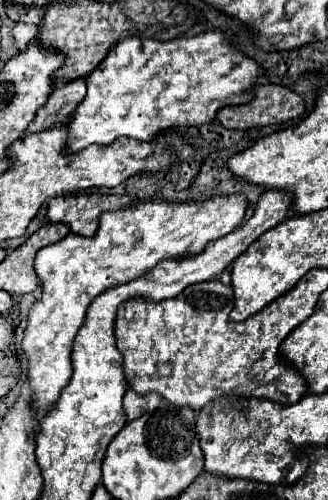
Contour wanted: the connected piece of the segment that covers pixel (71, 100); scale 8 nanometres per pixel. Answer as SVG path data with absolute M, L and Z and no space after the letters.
M84 77L68 81L62 87L58 85L52 91L48 103L42 109L38 109L38 115L34 117L34 123L30 123L28 131L36 133L36 131L52 127L54 123L64 121L66 117L70 117L74 113L74 107L78 107L78 103L82 103L84 95L86 95L86 79Z

